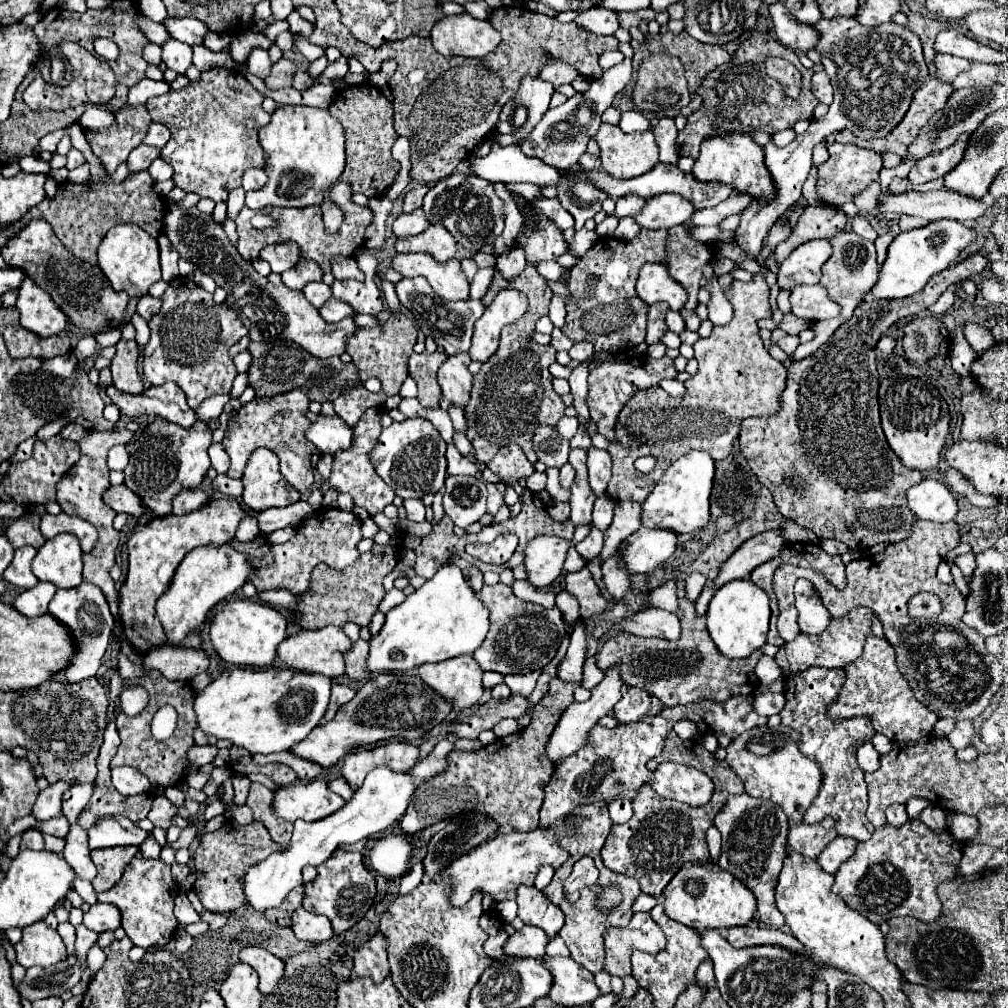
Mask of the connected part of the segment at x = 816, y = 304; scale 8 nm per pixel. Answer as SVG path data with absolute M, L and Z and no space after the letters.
M801 285L791 289L791 313L809 321L833 319L839 315L839 305L827 297L821 285Z

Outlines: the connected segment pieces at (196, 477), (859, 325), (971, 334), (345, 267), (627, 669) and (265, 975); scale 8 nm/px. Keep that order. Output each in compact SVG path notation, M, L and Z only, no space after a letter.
M161 417L151 419L143 433L135 433L129 443L129 465L123 469L125 487L139 495L143 503L159 517L171 513L171 499L181 489L197 489L211 467L207 449L211 445L211 431L205 421L195 421L193 427L183 429Z
M973 253L965 261L941 271L941 275L933 275L933 279L929 279L929 283L909 299L865 299L853 317L845 321L811 357L791 361L791 367L787 369L787 387L781 393L781 411L777 411L777 415L771 415L769 419L743 419L739 431L741 453L745 455L759 483L773 493L777 511L785 519L793 519L797 525L811 529L819 539L837 539L853 549L865 549L877 543L897 543L909 537L915 515L907 507L905 491L919 483L923 473L905 467L883 435L877 403L879 375L873 349L895 321L923 313L949 285L963 283L965 279L983 273L985 267L987 259L981 253Z
M967 323L965 325L965 337L967 337L969 345L977 351L977 355L981 355L985 349L995 345L995 339L989 333L989 329L985 329L985 327L977 325L977 323Z
M339 255L339 257L333 261L331 271L333 271L335 279L357 279L357 281L365 279L363 271L359 269L359 265L357 265L357 261L355 261L353 257L345 259L345 257L341 257L341 255Z
M679 579L677 599L679 609L675 615L681 619L681 637L677 641L657 637L643 639L633 635L615 635L607 639L607 643L601 647L601 653L597 651L597 667L601 667L603 673L617 667L625 685L649 691L649 695L657 697L665 707L689 705L701 699L715 699L721 703L733 695L751 695L759 685L759 679L755 677L755 665L761 657L761 651L755 651L747 659L725 659L709 639L705 619L697 617L695 605L687 601L685 581Z
M247 945L243 947L243 951L239 953L239 959L247 965L251 965L257 975L259 975L259 991L263 995L269 995L269 991L273 991L273 987L279 983L279 979L283 977L283 961L277 959L275 955L271 955L267 949L263 947L255 947L255 945Z

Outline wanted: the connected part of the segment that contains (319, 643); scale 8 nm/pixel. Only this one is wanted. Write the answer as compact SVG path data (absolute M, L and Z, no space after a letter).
M323 627L323 629L303 629L297 635L289 635L285 643L279 647L279 661L283 661L287 667L299 669L299 671L309 671L309 673L321 673L325 677L343 677L345 675L345 663L343 663L343 653L351 649L351 639L343 633L339 627Z

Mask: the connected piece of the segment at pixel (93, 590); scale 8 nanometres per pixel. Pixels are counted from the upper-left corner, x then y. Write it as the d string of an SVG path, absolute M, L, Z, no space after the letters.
M81 583L75 589L57 589L55 597L49 603L49 615L53 615L61 625L67 625L73 643L77 645L79 651L75 651L73 655L73 663L69 667L65 667L65 671L57 671L57 675L53 677L53 681L59 683L79 683L83 679L95 677L97 669L101 665L101 659L105 655L105 649L109 645L109 637L115 625L115 617L109 611L107 599L103 595L103 591L99 587L95 587L93 583Z

